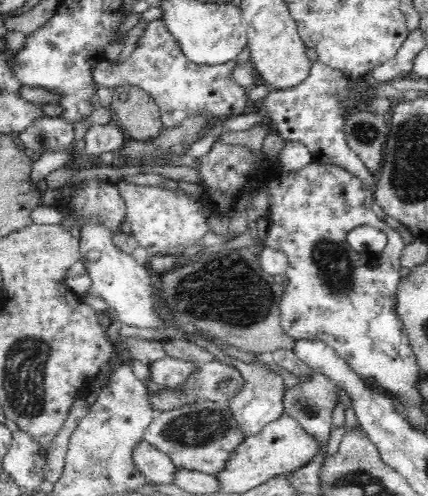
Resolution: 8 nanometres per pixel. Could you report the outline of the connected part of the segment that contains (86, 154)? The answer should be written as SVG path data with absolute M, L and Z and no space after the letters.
M91 124L84 140L85 149L80 157L84 163L96 163L95 157L104 152L114 152L123 144L123 132L118 126L110 124Z

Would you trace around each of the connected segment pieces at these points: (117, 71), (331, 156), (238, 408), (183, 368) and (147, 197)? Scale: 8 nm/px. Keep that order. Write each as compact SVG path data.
M163 19L150 21L145 26L135 50L119 65L109 65L102 60L92 70L92 78L106 88L133 86L142 89L159 106L164 128L180 125L184 118L203 110L217 120L244 114L248 106L247 90L232 81L236 60L223 65L199 65L192 62L182 50L176 37L163 23Z
M312 62L309 77L298 86L289 89L270 89L269 95L264 98L261 104L258 104L259 113L270 117L270 120L276 124L278 133L282 139L287 141L300 141L312 153L313 160L322 164L336 165L344 167L350 174L361 178L363 181L372 183L374 173L368 170L365 162L348 146L346 139L343 138L345 118L349 115L348 104L344 102L344 92L350 83L350 79L341 71L320 62Z
M193 335L190 338L191 342L214 354L216 361L222 362L222 364L230 364L240 372L244 386L242 386L238 394L229 401L229 406L238 426L248 437L260 432L269 422L274 422L274 420L280 418L280 415L284 411L283 399L285 391L287 390L281 373L272 371L272 369L270 369L268 365L264 365L264 363L245 365L241 360L230 359L230 357L228 358L228 356L223 353L217 343L205 339L202 336Z
M166 356L154 365L150 366L152 384L148 386L148 391L158 391L159 389L178 389L189 379L188 376L196 370L194 363L184 362L178 358Z
M120 180L115 184L127 206L126 220L131 224L131 234L140 247L146 248L148 260L166 248L196 245L210 231L198 200L180 189L142 186Z

